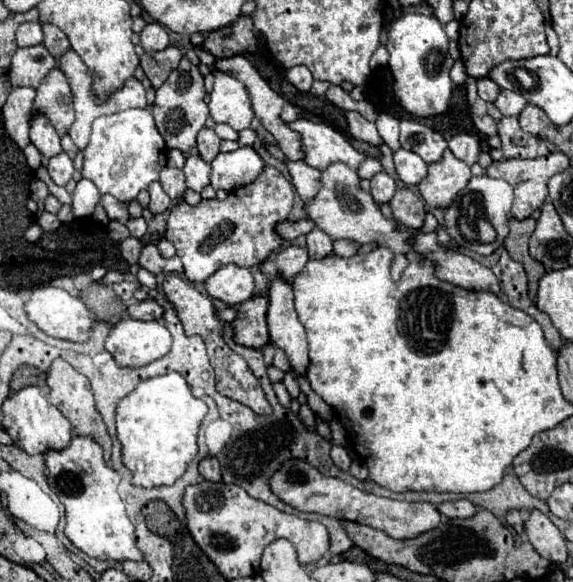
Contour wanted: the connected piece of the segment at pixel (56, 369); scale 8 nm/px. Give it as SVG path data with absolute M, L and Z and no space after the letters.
M55 359L47 371L47 387L49 391L49 403L55 405L73 425L75 435L85 435L85 437L93 437L97 443L101 443L103 447L103 457L105 461L109 461L111 457L111 437L105 431L105 425L101 421L101 415L95 409L95 401L93 401L93 393L89 387L89 379L81 373L77 373L67 361L63 359Z

